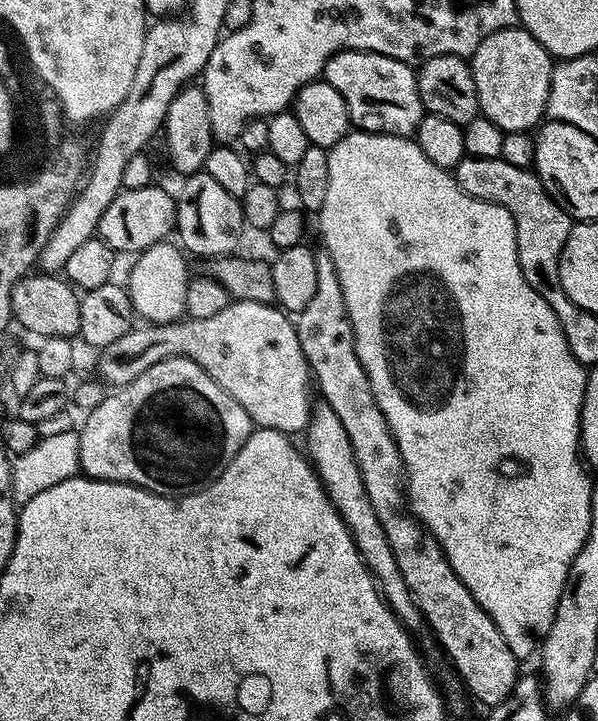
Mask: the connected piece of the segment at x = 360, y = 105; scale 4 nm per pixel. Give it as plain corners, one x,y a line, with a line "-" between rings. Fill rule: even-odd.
339,52
337,56
328,59
328,65
324,68
322,76
330,82
330,86
334,86
334,90
338,90
338,94
342,94
342,98
346,98
350,118
359,131
411,137
426,116
424,103
418,94
416,74
417,69
413,65
404,64
401,60
395,60
377,52

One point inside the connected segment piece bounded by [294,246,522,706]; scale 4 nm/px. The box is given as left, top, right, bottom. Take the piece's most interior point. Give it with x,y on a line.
490,670

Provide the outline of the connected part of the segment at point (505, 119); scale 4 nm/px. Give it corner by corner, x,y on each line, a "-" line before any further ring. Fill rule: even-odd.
524,27
503,28
490,34
474,50
470,63
481,113
494,126
503,132
531,133
545,119
554,58

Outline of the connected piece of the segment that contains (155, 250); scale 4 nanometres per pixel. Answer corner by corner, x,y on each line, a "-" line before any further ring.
165,242
150,246
135,257
136,265
126,279
128,297
132,300
132,310
141,321
148,324
170,324
185,315
186,286
190,279
185,253
175,243

